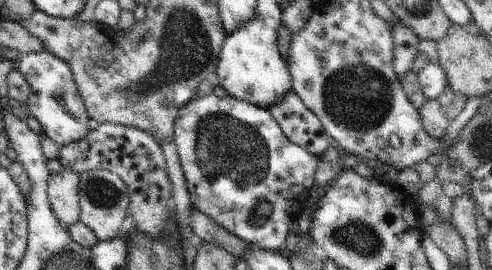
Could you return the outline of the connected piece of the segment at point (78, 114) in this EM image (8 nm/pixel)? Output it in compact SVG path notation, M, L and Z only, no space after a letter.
M44 50L40 53L29 53L16 62L16 69L26 78L30 96L26 100L30 118L39 123L44 137L56 142L60 147L82 140L88 129L88 112L84 100L78 94L69 64Z

